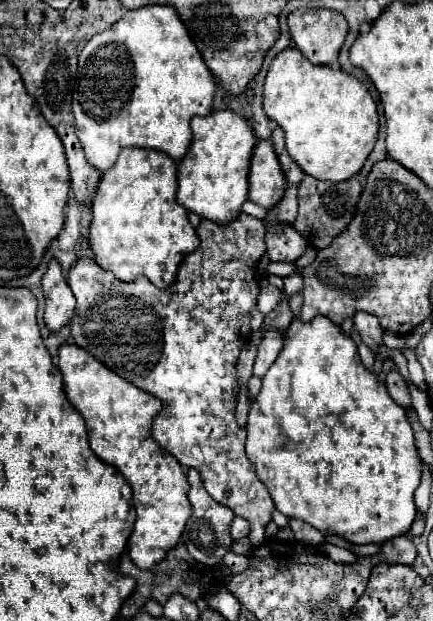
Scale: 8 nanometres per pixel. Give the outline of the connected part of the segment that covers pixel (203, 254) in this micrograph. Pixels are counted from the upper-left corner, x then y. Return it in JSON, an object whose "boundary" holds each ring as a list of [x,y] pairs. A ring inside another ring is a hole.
{"boundary":[[[242,212],[228,224],[214,224],[212,220],[202,218],[196,232],[200,246],[180,262],[176,280],[164,290],[156,288],[148,278],[122,282],[112,272],[100,268],[92,258],[78,260],[68,272],[68,286],[76,296],[76,312],[70,320],[70,330],[80,348],[90,352],[124,380],[158,396],[164,406],[152,422],[152,438],[182,466],[196,468],[202,476],[204,488],[216,502],[232,508],[236,516],[250,522],[250,544],[256,546],[264,542],[264,528],[272,520],[276,506],[266,486],[256,476],[254,464],[246,456],[246,430],[234,420],[234,364],[238,362],[242,344],[250,336],[250,310],[256,306],[260,294],[254,276],[258,260],[266,252],[264,222]]]}

